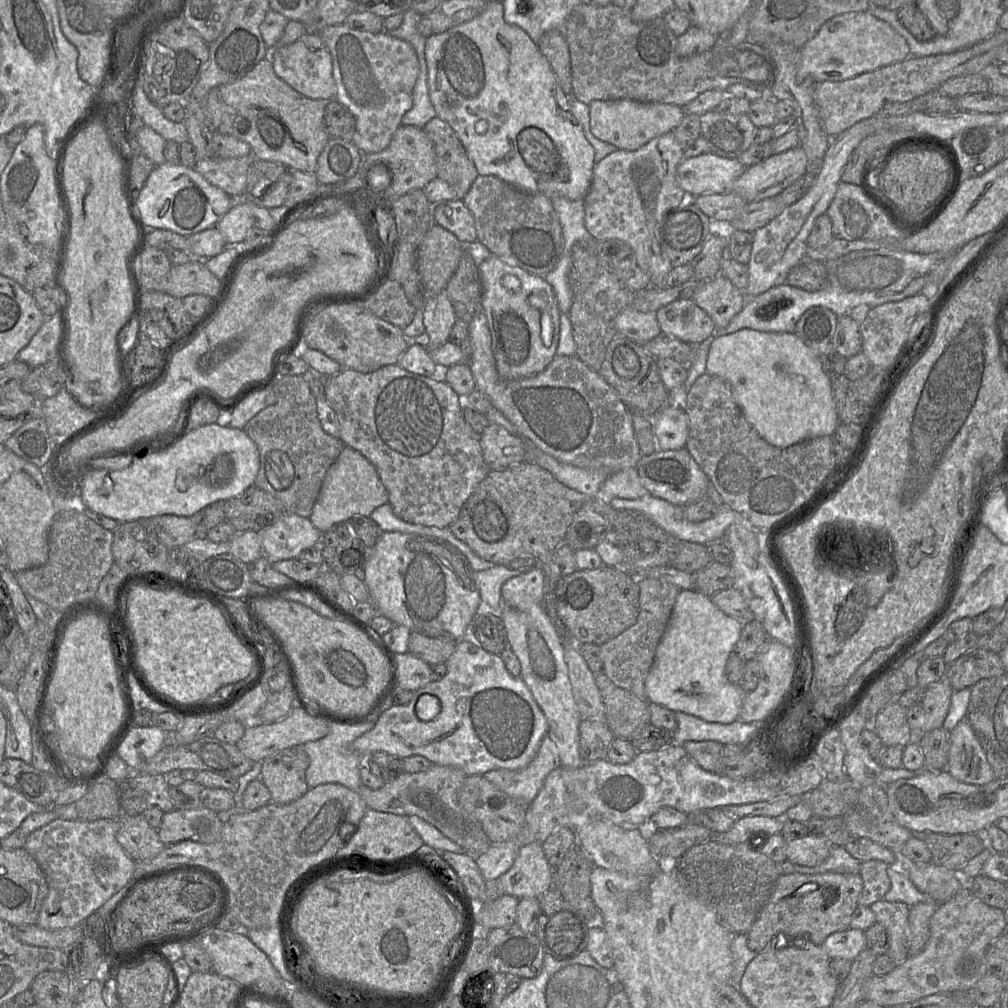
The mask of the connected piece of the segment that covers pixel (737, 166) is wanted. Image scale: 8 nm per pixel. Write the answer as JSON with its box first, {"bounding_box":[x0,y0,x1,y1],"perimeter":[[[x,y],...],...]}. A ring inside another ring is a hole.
{"bounding_box":[676,153,745,196],"perimeter":[[[712,153],[683,158],[677,167],[676,181],[689,196],[726,193],[745,171],[738,158],[724,158]]]}

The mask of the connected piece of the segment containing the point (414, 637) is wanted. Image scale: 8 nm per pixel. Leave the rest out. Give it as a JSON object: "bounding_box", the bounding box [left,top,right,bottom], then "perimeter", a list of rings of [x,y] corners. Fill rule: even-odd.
{"bounding_box":[408,632,457,665],"perimeter":[[[411,632],[408,639],[408,653],[429,665],[445,663],[455,650],[457,643],[449,639],[433,638]]]}

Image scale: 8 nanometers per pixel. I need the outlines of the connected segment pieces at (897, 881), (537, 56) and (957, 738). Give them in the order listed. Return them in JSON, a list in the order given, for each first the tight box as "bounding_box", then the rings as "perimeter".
[{"bounding_box":[883,862,931,906],"perimeter":[[[896,862],[888,866],[887,874],[891,886],[883,900],[887,902],[902,902],[908,906],[931,900],[927,894],[921,892],[914,885],[905,872],[898,868]]]},{"bounding_box":[425,2,595,200],"perimeter":[[[488,2],[485,10],[474,19],[444,32],[429,36],[425,43],[425,59],[427,64],[429,98],[437,113],[437,117],[446,121],[456,132],[479,175],[496,176],[520,190],[529,193],[540,193],[550,199],[554,197],[565,197],[570,200],[585,198],[593,178],[593,168],[595,166],[594,149],[586,139],[582,125],[572,115],[569,106],[570,97],[561,89],[547,58],[540,52],[537,44],[523,29],[505,22],[502,2]]]},{"bounding_box":[946,719,997,785],"perimeter":[[[964,719],[950,733],[946,770],[958,781],[985,785],[997,778],[970,724]]]}]

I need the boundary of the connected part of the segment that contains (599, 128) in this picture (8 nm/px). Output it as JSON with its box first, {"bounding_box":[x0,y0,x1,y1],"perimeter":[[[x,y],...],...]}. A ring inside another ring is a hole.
{"bounding_box":[589,99,685,150],"perimeter":[[[631,99],[593,100],[589,104],[592,134],[620,150],[637,150],[648,141],[673,131],[685,115],[682,107],[668,103],[641,102]]]}

